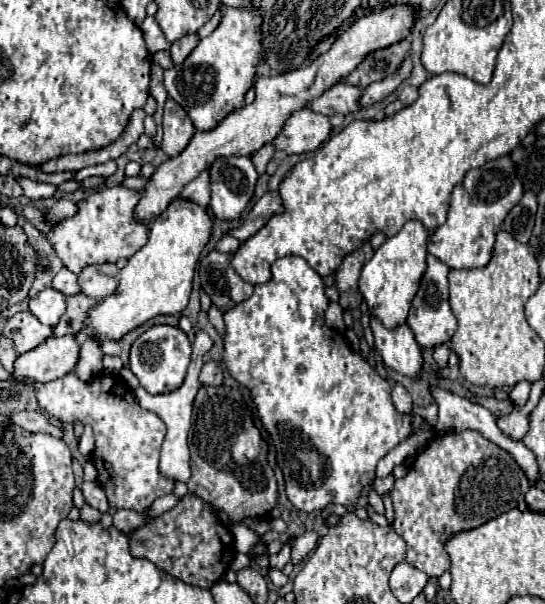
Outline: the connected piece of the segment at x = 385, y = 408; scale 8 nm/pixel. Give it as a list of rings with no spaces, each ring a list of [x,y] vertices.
[[[284,256],[278,258],[272,264],[272,280],[268,284],[258,284],[254,286],[254,294],[236,304],[234,308],[230,308],[228,312],[224,312],[224,322],[226,322],[226,336],[224,336],[224,364],[230,370],[230,374],[244,386],[250,388],[254,404],[258,408],[260,420],[266,428],[266,432],[270,434],[270,438],[274,440],[276,452],[278,452],[278,464],[284,472],[284,480],[286,480],[286,494],[290,498],[290,502],[302,510],[302,512],[312,512],[312,510],[324,510],[324,506],[328,506],[330,502],[334,504],[356,504],[360,492],[364,486],[368,486],[374,480],[376,474],[376,466],[378,460],[382,456],[386,456],[392,448],[396,448],[400,442],[404,442],[410,434],[412,434],[412,416],[400,416],[390,400],[390,382],[384,380],[366,360],[360,358],[360,354],[354,354],[352,348],[348,346],[348,342],[344,340],[342,334],[338,334],[336,330],[330,330],[324,322],[324,312],[328,308],[328,298],[324,296],[324,282],[322,278],[308,266],[308,262],[300,256]]]

